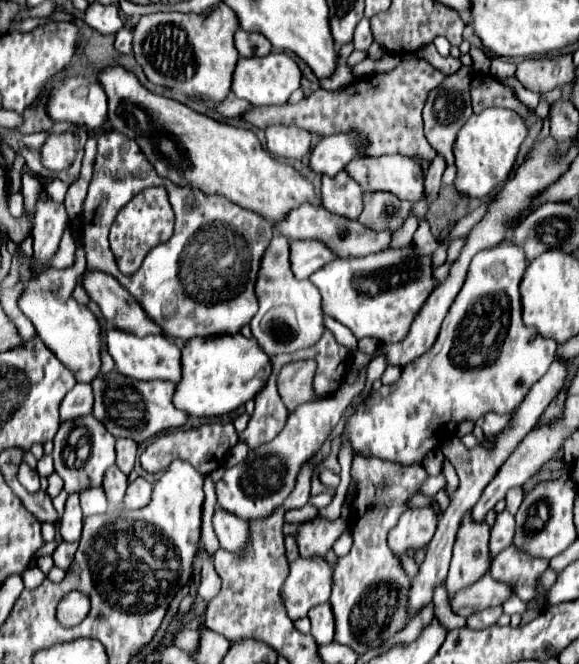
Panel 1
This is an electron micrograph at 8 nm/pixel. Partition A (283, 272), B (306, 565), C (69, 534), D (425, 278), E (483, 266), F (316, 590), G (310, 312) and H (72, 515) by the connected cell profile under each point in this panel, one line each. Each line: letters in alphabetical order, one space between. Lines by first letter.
A G
B F
C H
D
E

